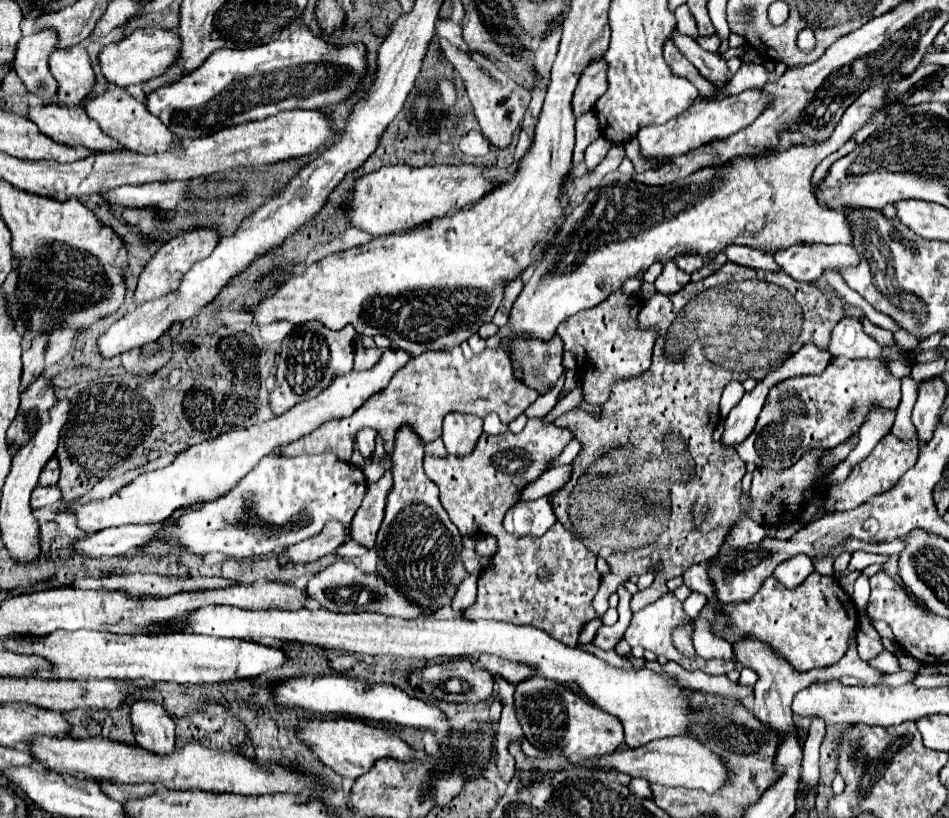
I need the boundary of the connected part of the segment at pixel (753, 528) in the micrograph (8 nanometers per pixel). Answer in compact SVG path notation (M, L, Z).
M746 463L747 472L743 476L743 494L739 498L739 506L741 506L741 514L737 524L733 524L733 528L729 530L729 536L725 536L725 542L719 550L719 556L725 552L731 552L735 548L745 548L751 542L761 542L765 538L765 528L761 524L757 524L749 514L753 508L753 500L749 496L749 488L751 488L751 476L756 469L755 464Z

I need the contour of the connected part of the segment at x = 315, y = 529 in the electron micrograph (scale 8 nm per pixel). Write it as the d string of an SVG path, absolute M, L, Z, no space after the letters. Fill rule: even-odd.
M331 452L295 458L269 454L231 492L207 502L201 510L187 512L177 522L167 520L151 526L131 524L89 532L73 542L73 552L89 558L125 556L147 546L153 536L159 536L171 544L181 544L193 554L221 552L235 560L263 558L319 534L325 522L335 520L349 526L361 506L365 490L367 482L363 472L349 462L341 462Z

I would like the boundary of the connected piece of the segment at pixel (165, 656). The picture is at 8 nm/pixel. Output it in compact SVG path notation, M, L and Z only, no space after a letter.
M53 632L45 638L21 638L19 644L13 640L5 646L19 654L39 654L55 664L57 678L77 680L141 680L147 684L155 682L179 682L179 684L207 684L207 682L229 682L241 678L257 678L263 672L281 668L289 656L281 646L265 646L241 638L213 638L185 632L171 634L135 634L117 636L107 632Z

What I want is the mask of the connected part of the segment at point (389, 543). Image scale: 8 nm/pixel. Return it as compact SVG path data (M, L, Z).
M403 424L397 430L393 454L389 456L393 464L393 488L387 496L385 518L377 534L375 550L379 556L379 576L399 592L405 592L413 604L437 612L445 604L451 604L457 586L469 572L463 566L463 536L441 506L437 486L423 472L423 448L423 442L409 424Z

